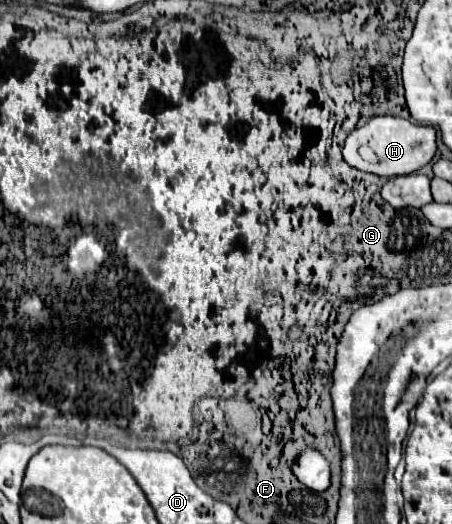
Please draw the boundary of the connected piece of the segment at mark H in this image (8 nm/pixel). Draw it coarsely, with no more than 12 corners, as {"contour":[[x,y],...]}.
{"contour":[[364,125],[342,153],[360,171],[406,175],[432,161],[432,125]]}

